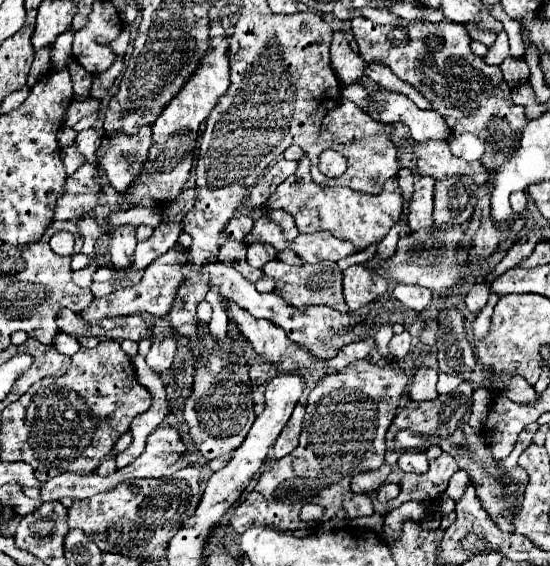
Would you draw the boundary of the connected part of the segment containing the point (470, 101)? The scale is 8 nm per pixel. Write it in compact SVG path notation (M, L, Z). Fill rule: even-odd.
M362 16L352 20L354 38L358 42L360 56L366 62L372 62L372 60L384 62L402 82L408 82L410 86L414 86L424 98L430 100L432 108L444 116L444 120L448 122L448 126L454 134L472 132L480 140L486 142L486 154L480 158L480 162L488 170L490 180L494 180L496 170L502 166L502 162L506 162L506 158L510 158L518 150L522 130L528 124L524 106L516 106L512 102L510 86L504 82L500 66L486 64L484 58L476 56L470 50L470 36L468 36L464 26L460 26L456 22L450 22L450 20L442 20L440 24L434 24L432 30L430 30L430 26L432 24L414 24L414 28L380 26L380 24L374 24L372 20L362 18Z

